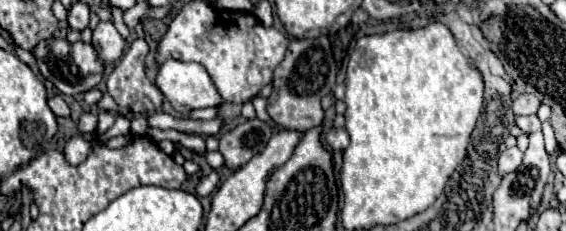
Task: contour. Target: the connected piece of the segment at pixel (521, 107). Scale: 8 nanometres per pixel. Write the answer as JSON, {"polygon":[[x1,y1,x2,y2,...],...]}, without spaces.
{"polygon":[[523,94,521,98,517,98,513,102,513,112,515,116,521,116,521,114,535,114,537,108,539,108,539,98,533,96,533,94]]}

